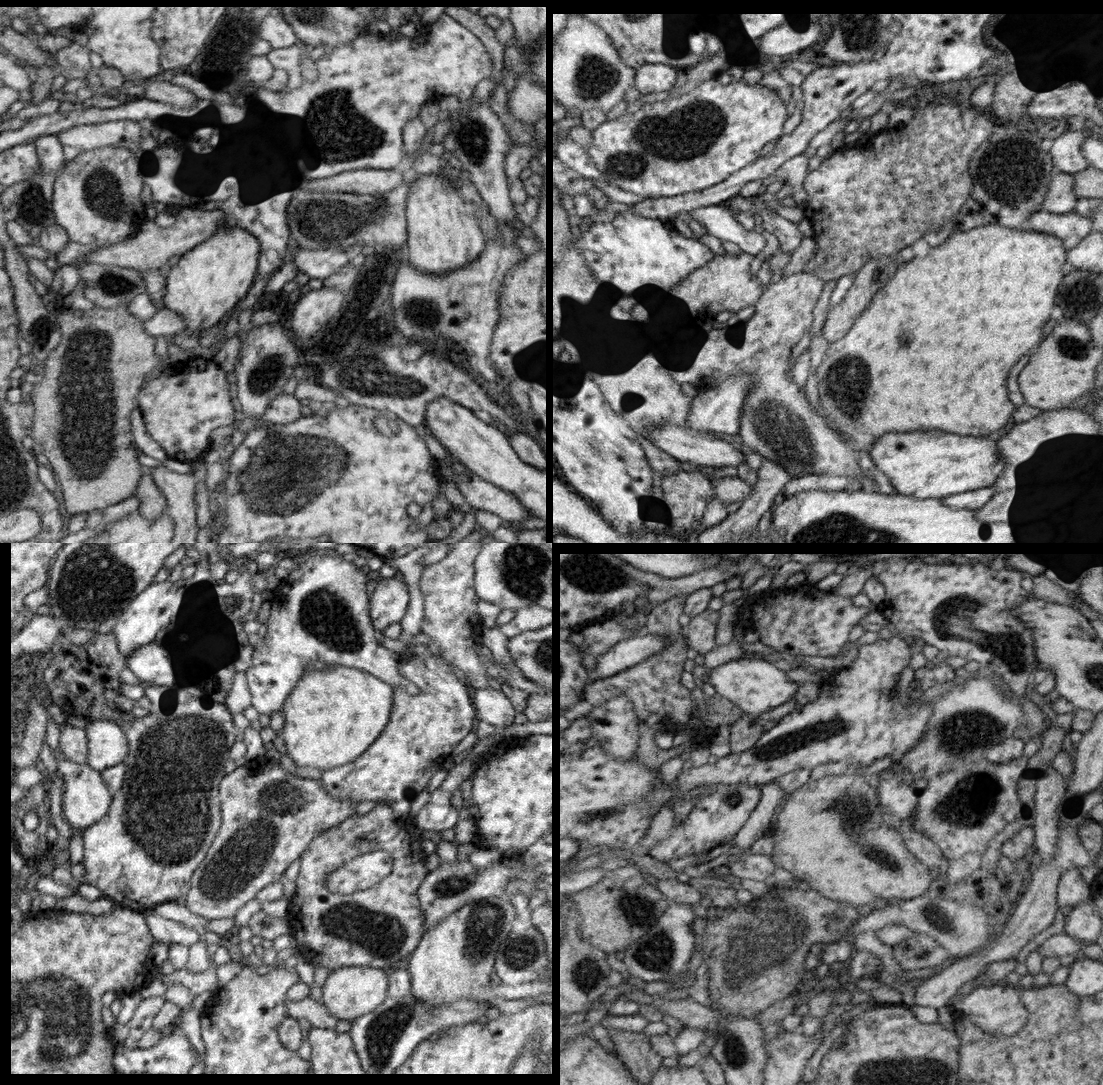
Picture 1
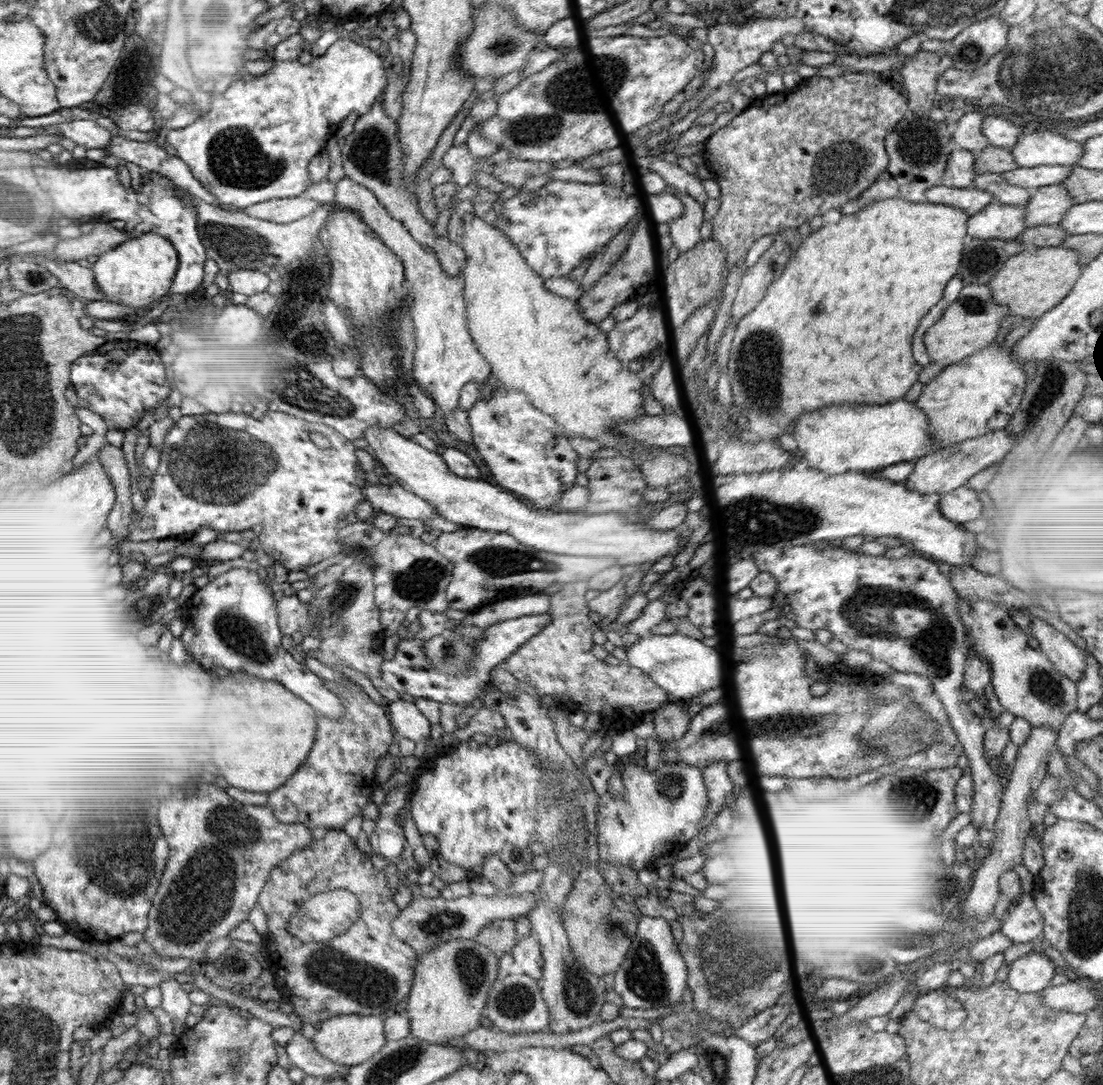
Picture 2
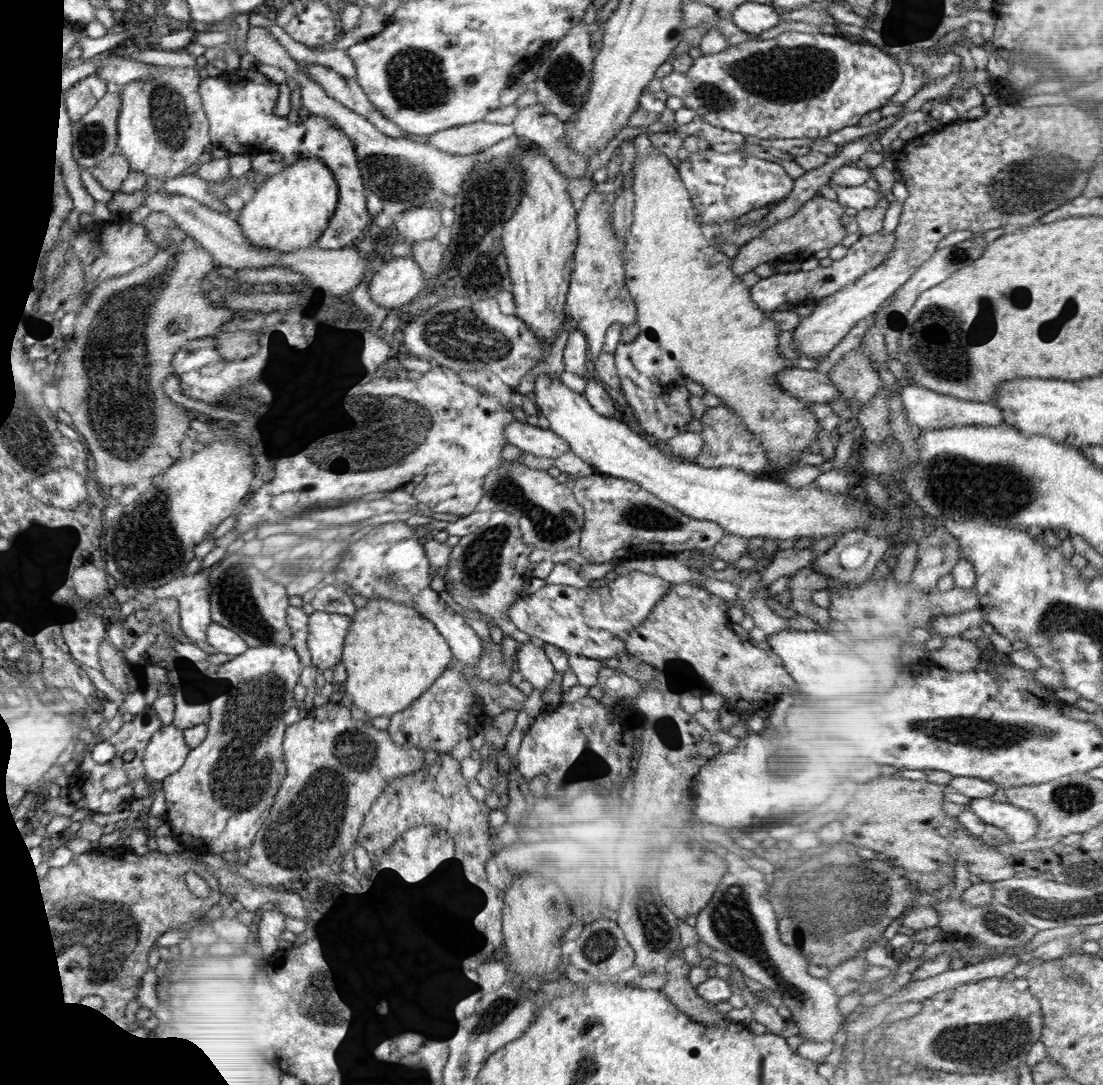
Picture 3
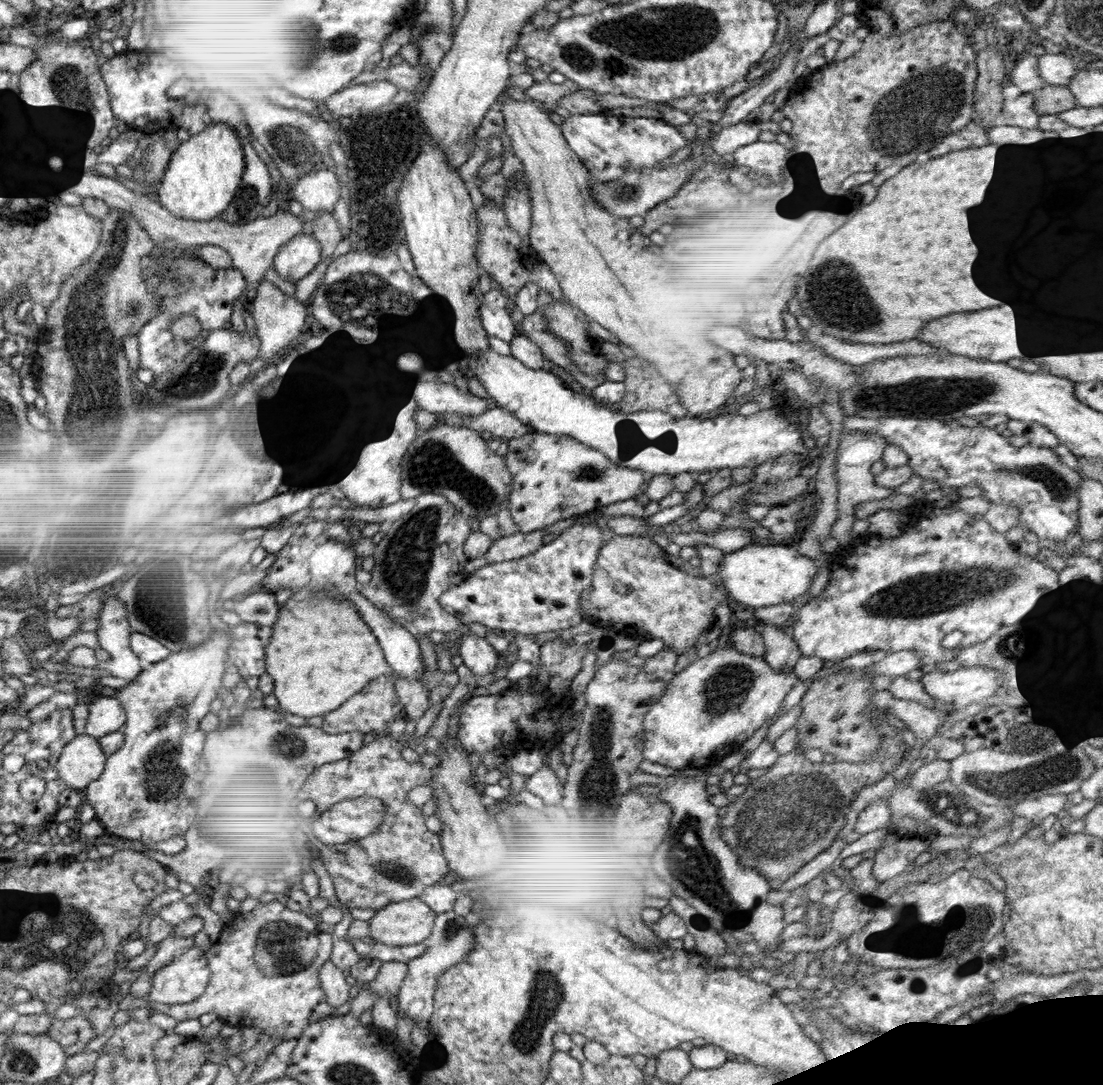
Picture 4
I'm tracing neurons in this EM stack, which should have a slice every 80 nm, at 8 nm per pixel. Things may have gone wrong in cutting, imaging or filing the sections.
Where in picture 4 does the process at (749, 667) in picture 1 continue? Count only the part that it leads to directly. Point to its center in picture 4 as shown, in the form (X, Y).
(759, 576)

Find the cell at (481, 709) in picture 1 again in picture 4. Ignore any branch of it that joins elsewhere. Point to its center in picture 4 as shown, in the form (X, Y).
(478, 656)

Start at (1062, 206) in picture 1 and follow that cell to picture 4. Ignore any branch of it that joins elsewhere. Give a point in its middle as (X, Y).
(1020, 114)

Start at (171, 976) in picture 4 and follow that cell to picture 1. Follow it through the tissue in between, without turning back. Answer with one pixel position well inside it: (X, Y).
(173, 1056)

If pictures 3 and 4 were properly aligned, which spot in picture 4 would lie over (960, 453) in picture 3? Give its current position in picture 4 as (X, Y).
(873, 379)

